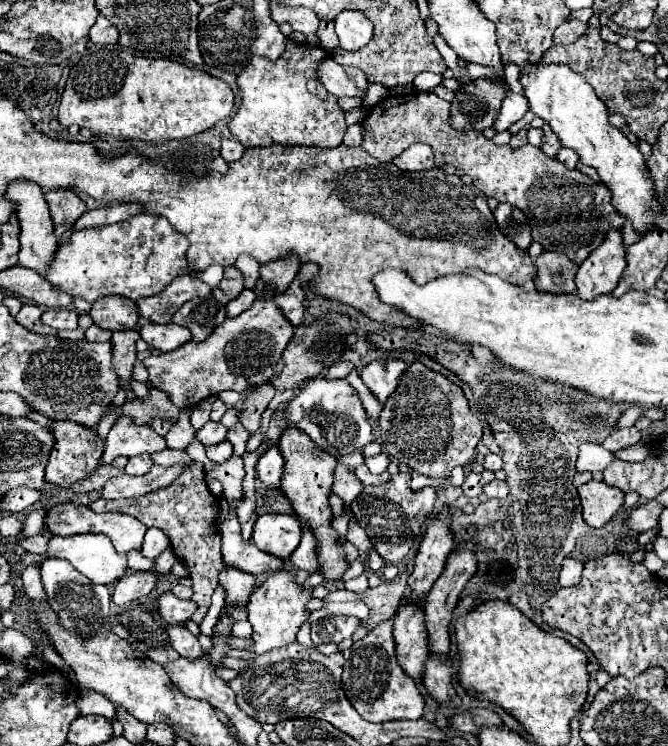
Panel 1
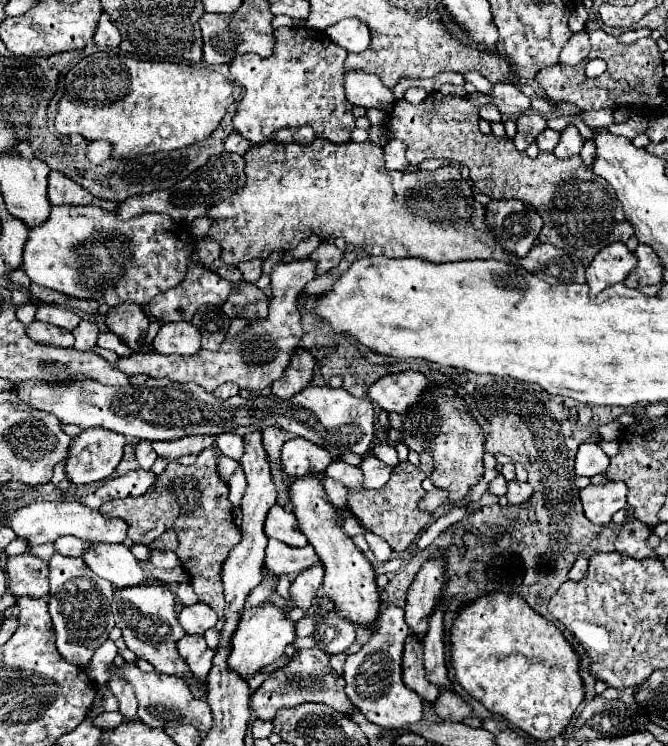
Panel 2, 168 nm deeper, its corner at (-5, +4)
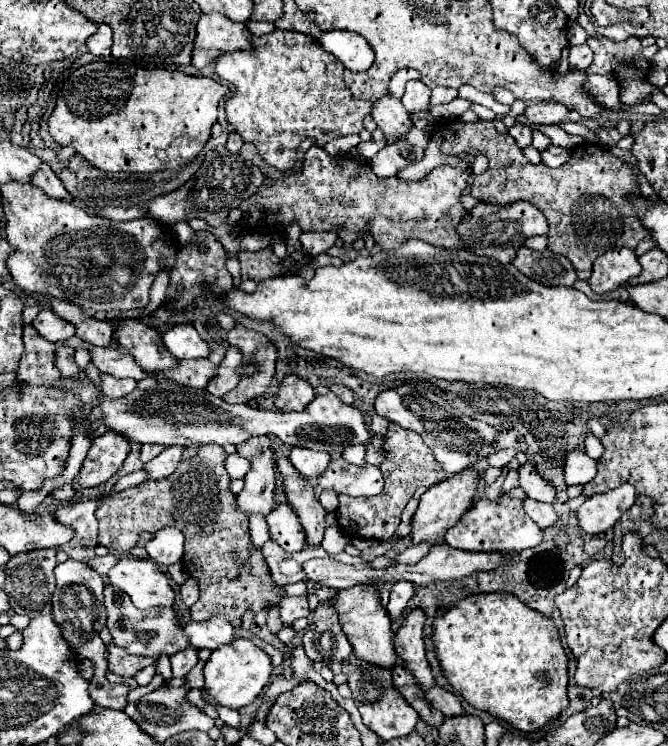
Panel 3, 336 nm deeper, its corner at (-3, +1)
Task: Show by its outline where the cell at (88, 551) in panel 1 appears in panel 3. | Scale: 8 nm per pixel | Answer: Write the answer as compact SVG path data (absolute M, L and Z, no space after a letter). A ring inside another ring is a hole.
M121 558L109 570L109 584L129 594L131 602L141 608L173 606L175 592L167 574L153 562L143 558Z

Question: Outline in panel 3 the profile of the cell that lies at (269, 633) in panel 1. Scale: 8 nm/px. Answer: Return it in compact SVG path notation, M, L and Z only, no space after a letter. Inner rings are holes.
M239 638L229 644L223 644L217 648L211 658L205 664L205 688L209 690L207 696L203 696L209 704L223 704L227 708L239 710L241 706L251 704L263 690L265 684L269 684L273 672L271 658L249 638Z

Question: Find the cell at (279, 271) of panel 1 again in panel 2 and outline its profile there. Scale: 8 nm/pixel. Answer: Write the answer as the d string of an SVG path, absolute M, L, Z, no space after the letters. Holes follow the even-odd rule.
M311 235L311 237L307 237L305 241L301 241L295 249L285 251L285 255L283 255L281 261L285 263L285 261L293 261L293 259L307 259L307 257L319 247L319 243L321 243L321 237Z

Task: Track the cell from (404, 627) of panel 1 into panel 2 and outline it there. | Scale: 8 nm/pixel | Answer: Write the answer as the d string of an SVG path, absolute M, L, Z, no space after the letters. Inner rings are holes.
M409 635L409 639L405 641L405 653L403 653L403 683L419 693L419 697L423 697L423 701L427 701L429 705L433 705L439 697L439 689L435 689L435 685L431 685L425 679L425 669L423 669L423 647L417 645L415 637Z

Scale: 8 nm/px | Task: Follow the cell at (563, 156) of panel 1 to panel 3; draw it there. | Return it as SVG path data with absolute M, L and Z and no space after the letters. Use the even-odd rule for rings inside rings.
M549 146L547 150L541 152L541 162L549 168L559 168L561 164L565 164L571 156L571 150L569 148L561 148L561 146Z

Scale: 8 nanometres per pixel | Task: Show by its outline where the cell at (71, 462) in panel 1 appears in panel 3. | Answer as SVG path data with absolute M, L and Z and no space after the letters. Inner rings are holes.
M105 432L103 436L93 438L87 458L79 470L77 484L85 488L107 482L113 474L117 474L129 450L129 442L117 432Z

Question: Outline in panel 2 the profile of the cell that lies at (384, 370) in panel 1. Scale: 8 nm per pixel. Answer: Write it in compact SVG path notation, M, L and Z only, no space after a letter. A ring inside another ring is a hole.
M403 371L387 375L373 383L367 391L367 397L387 413L395 411L399 415L405 415L413 405L419 403L421 395L427 389L431 389L431 381L423 373Z

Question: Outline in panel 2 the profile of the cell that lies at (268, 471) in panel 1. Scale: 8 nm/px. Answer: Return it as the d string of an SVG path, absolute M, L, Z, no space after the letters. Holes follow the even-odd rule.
M299 437L283 445L283 469L289 477L303 477L309 473L323 473L331 463L331 453L311 441Z

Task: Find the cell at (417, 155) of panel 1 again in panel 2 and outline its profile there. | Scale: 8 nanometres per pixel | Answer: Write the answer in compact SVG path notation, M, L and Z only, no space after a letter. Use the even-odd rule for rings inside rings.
M399 139L389 141L383 147L383 151L385 151L385 167L387 169L391 169L391 171L409 171L411 169L411 163L405 157L405 151L407 151L405 143L401 145Z

